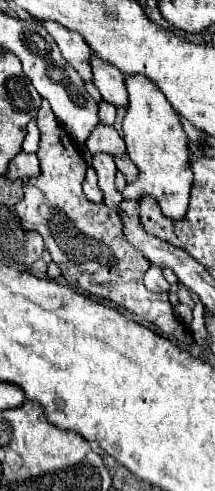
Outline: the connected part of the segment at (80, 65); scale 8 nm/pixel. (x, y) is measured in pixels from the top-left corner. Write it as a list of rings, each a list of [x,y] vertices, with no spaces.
[[[44,21],[44,27],[56,39],[64,59],[80,73],[80,77],[84,81],[92,81],[92,67],[90,67],[92,51],[88,47],[88,43],[82,39],[82,35],[78,35],[76,31],[70,31],[66,27],[60,27],[54,21]]]

